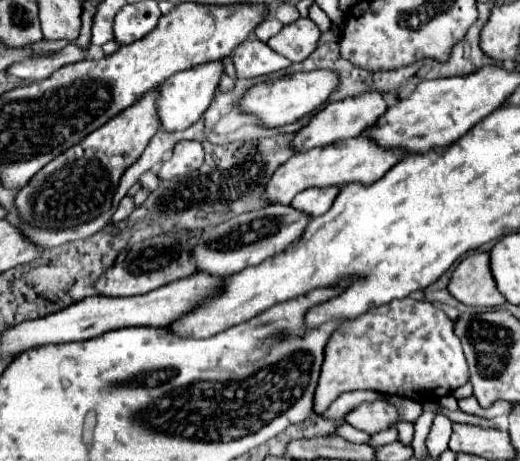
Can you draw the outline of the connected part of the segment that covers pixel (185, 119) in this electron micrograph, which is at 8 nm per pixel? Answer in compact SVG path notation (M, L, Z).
M205 63L203 67L195 67L191 71L181 71L179 75L171 75L167 83L159 85L159 97L157 97L157 117L159 117L159 127L167 133L173 131L183 131L191 127L199 117L207 111L213 93L219 83L219 75L223 73L223 65L219 63Z

